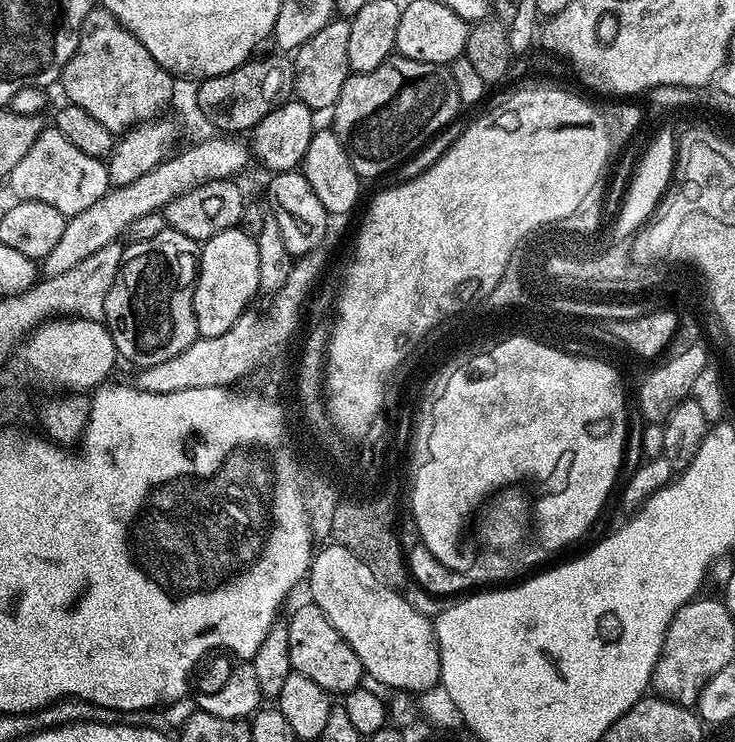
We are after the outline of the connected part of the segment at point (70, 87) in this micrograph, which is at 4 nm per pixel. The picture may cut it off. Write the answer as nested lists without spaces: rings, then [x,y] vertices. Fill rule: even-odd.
[[[97,6],[86,14],[76,52],[66,62],[58,84],[64,87],[64,100],[82,106],[86,114],[102,122],[113,134],[123,134],[137,124],[147,124],[159,117],[172,100],[172,73],[154,62],[150,50],[103,8]]]

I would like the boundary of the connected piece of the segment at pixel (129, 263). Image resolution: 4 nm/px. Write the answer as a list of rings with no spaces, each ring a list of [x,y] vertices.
[[[166,226],[155,238],[132,240],[125,247],[117,277],[106,294],[103,321],[121,361],[129,360],[136,370],[158,366],[158,362],[167,362],[194,343],[198,333],[192,309],[192,286],[197,271],[197,241],[173,228]]]

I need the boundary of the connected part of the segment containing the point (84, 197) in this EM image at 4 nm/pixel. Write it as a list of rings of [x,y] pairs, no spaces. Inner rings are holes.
[[[55,126],[45,127],[42,134],[30,146],[30,151],[14,166],[10,177],[13,197],[20,200],[37,200],[54,206],[65,218],[82,214],[98,198],[105,196],[109,190],[108,166],[104,160],[90,158],[82,154],[78,146],[73,146]]]

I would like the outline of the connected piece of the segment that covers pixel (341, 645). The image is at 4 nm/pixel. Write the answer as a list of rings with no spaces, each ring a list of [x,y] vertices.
[[[305,602],[301,608],[293,610],[292,617],[287,617],[286,623],[293,672],[306,674],[306,678],[318,682],[318,686],[322,686],[322,690],[329,694],[343,694],[361,687],[366,673],[358,654],[354,654],[346,638],[342,638],[342,634],[330,626],[330,618],[322,614],[317,604]]]

